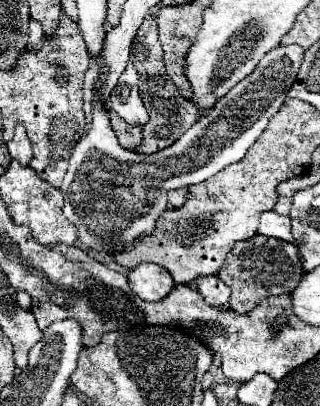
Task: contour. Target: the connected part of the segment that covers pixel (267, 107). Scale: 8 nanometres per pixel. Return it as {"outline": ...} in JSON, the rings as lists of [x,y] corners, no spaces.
{"outline":[[[276,47],[258,67],[224,95],[208,115],[200,117],[174,145],[164,151],[138,155],[118,145],[112,133],[108,107],[96,103],[92,129],[74,147],[68,171],[60,185],[64,195],[64,215],[78,229],[78,239],[88,249],[118,253],[126,249],[138,235],[150,233],[158,215],[168,205],[168,191],[202,183],[222,171],[226,165],[240,161],[250,145],[262,135],[270,117],[280,109],[288,89],[292,87],[302,63],[302,47]]]}

